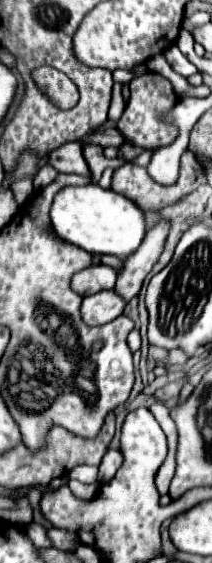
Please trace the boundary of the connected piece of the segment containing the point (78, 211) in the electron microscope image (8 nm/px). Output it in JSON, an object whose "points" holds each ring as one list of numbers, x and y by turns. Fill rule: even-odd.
{"points":[[98,183,72,185,56,193,50,207,50,221,58,237,88,251,88,253,108,253,126,259,144,237,144,213,124,195,112,189,102,189]]}

